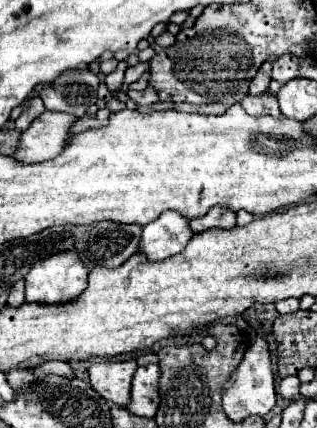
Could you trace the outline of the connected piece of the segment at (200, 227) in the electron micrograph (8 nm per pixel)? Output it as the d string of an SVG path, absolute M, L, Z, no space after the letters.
M215 206L209 210L209 214L195 218L191 222L193 232L203 232L203 230L211 230L211 228L233 228L237 224L237 216L233 210L229 210L227 206Z

